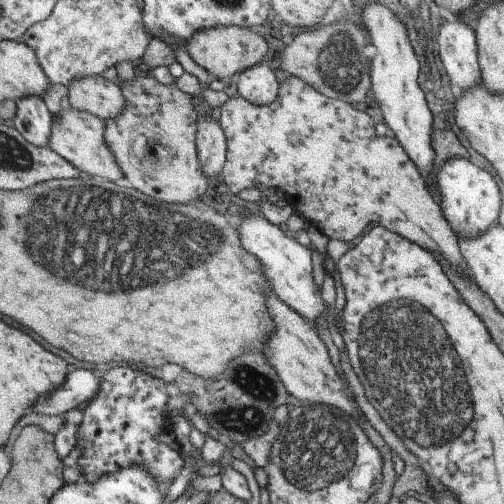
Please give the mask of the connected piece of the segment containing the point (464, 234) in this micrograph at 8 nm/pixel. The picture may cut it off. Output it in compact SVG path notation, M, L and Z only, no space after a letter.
M462 157L451 158L437 173L439 205L458 239L475 239L497 225L500 214L500 192L490 172Z

